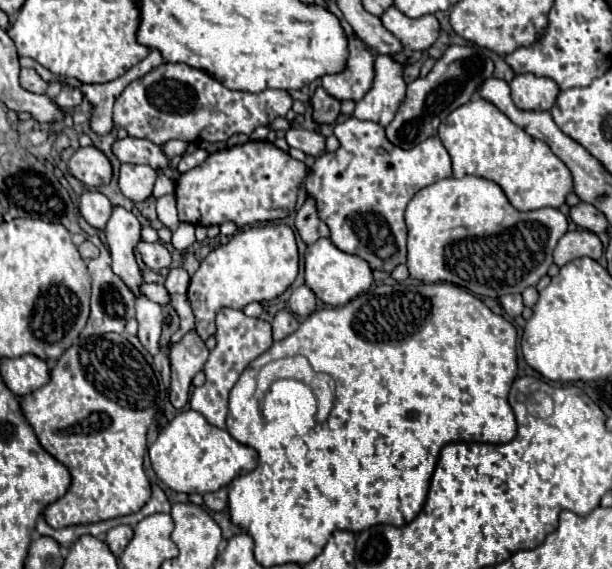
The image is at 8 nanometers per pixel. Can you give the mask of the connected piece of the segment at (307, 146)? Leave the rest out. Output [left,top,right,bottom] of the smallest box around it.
[286,128,324,156]

